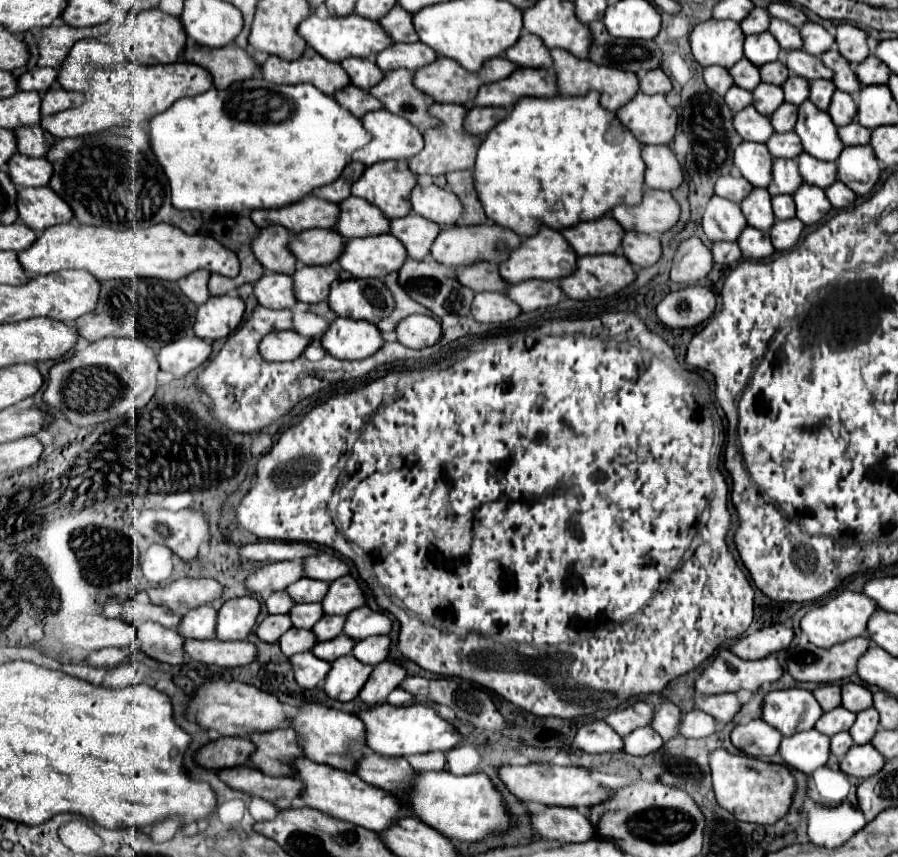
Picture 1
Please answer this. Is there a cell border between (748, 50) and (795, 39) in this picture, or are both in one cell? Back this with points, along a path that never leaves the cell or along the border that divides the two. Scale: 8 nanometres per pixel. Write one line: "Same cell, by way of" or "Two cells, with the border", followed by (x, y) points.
Two cells, with the border (768, 31), (774, 36), (774, 39), (777, 39), (777, 42), (780, 44), (780, 47), (782, 49)

